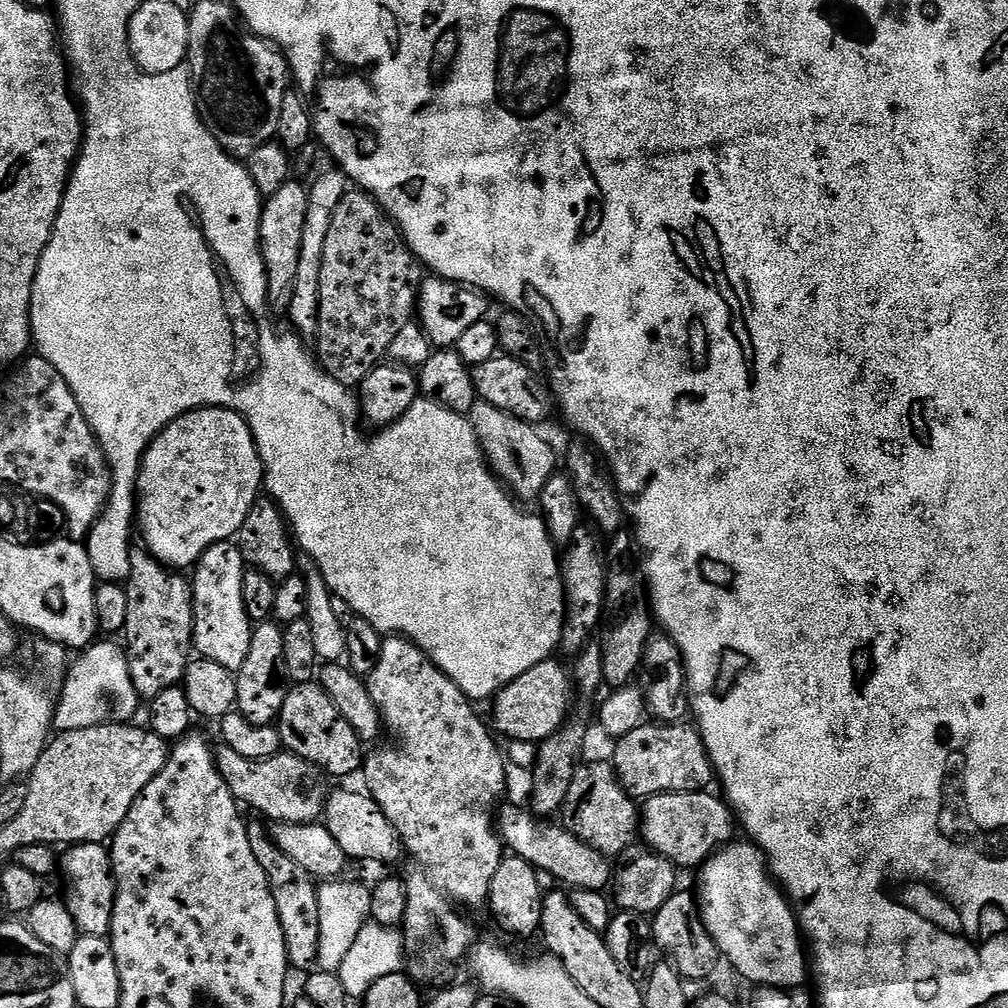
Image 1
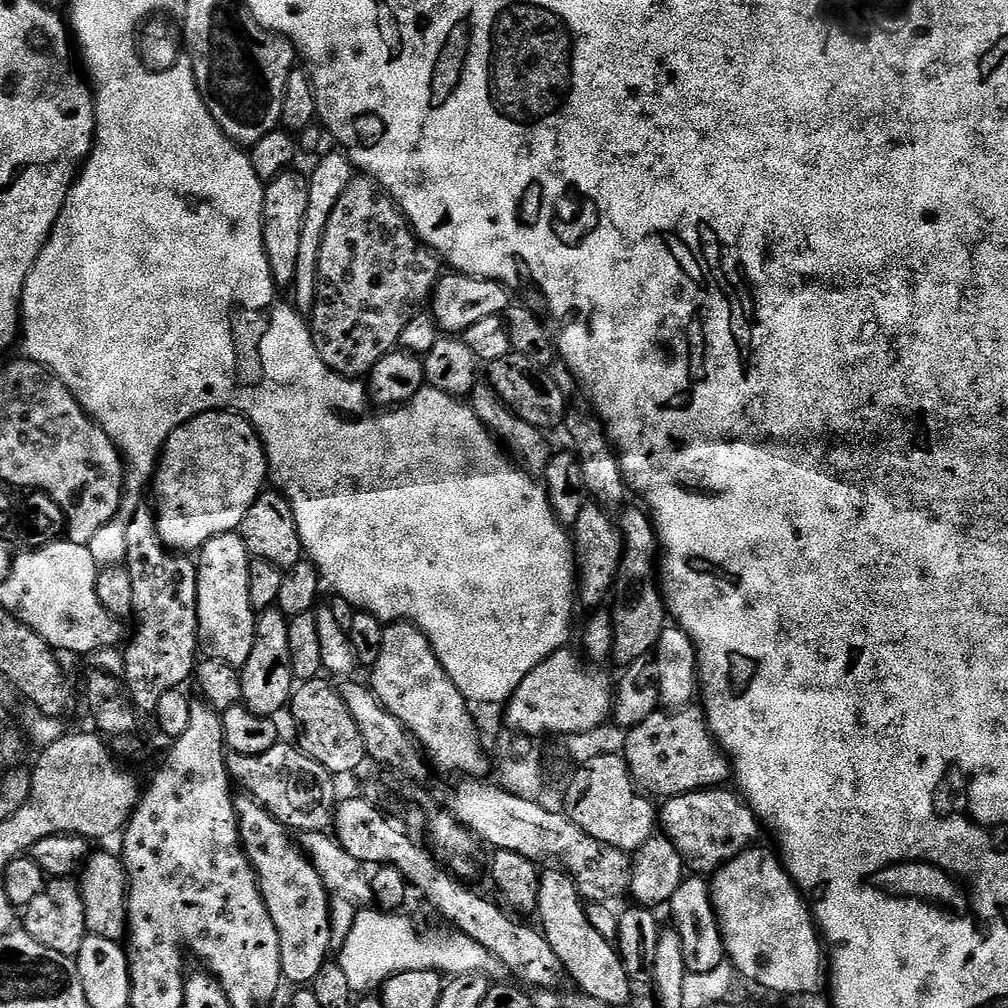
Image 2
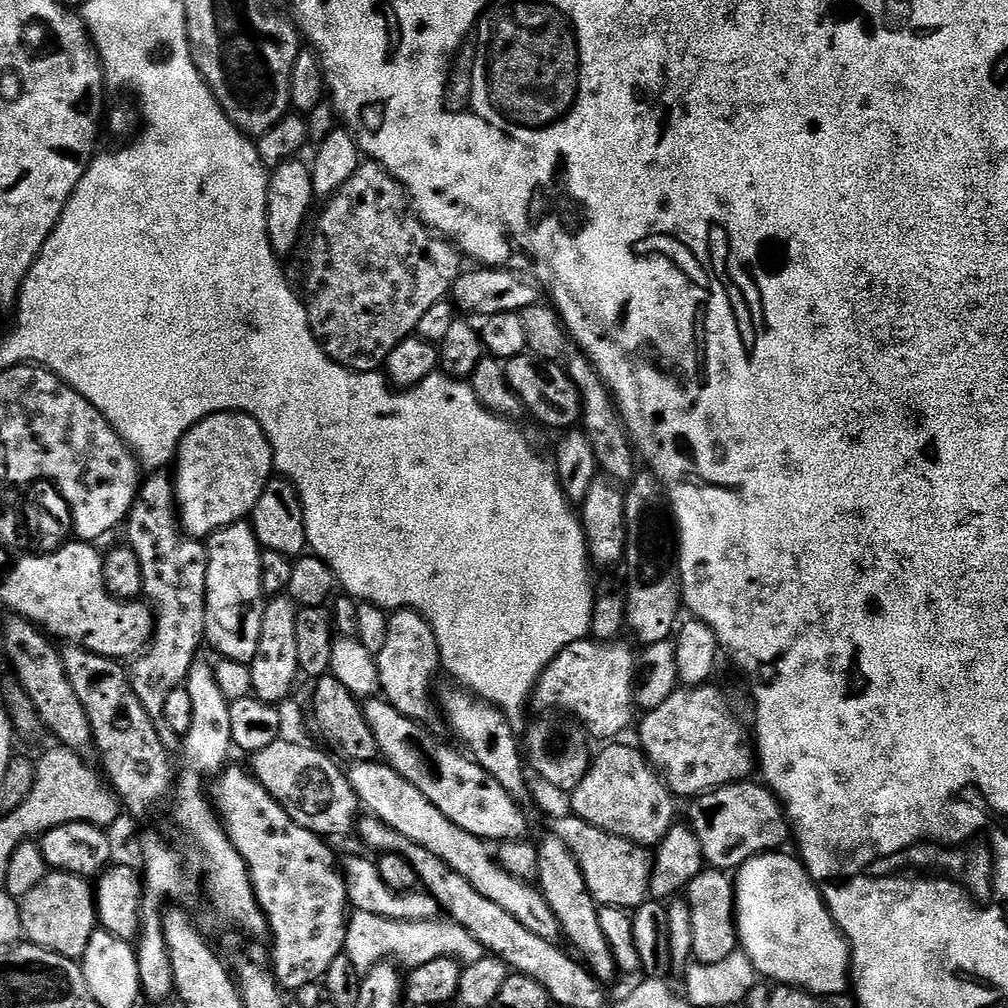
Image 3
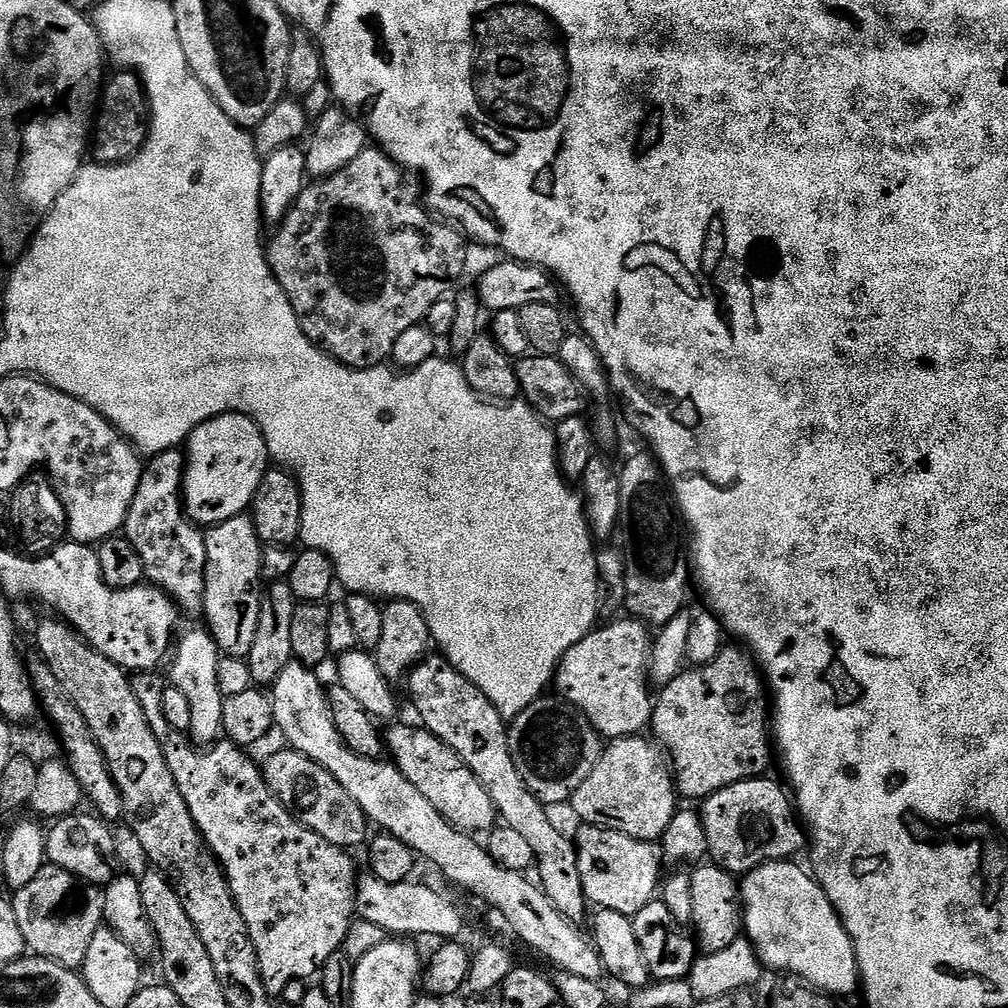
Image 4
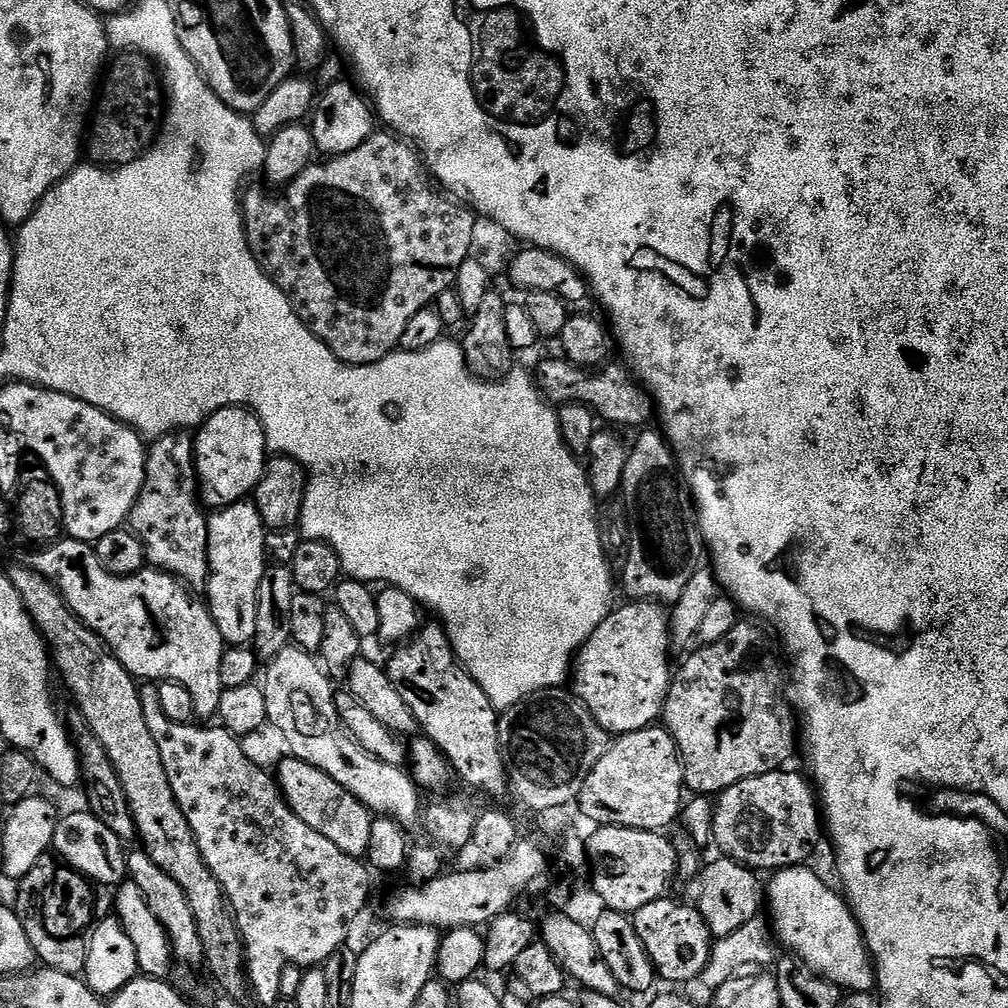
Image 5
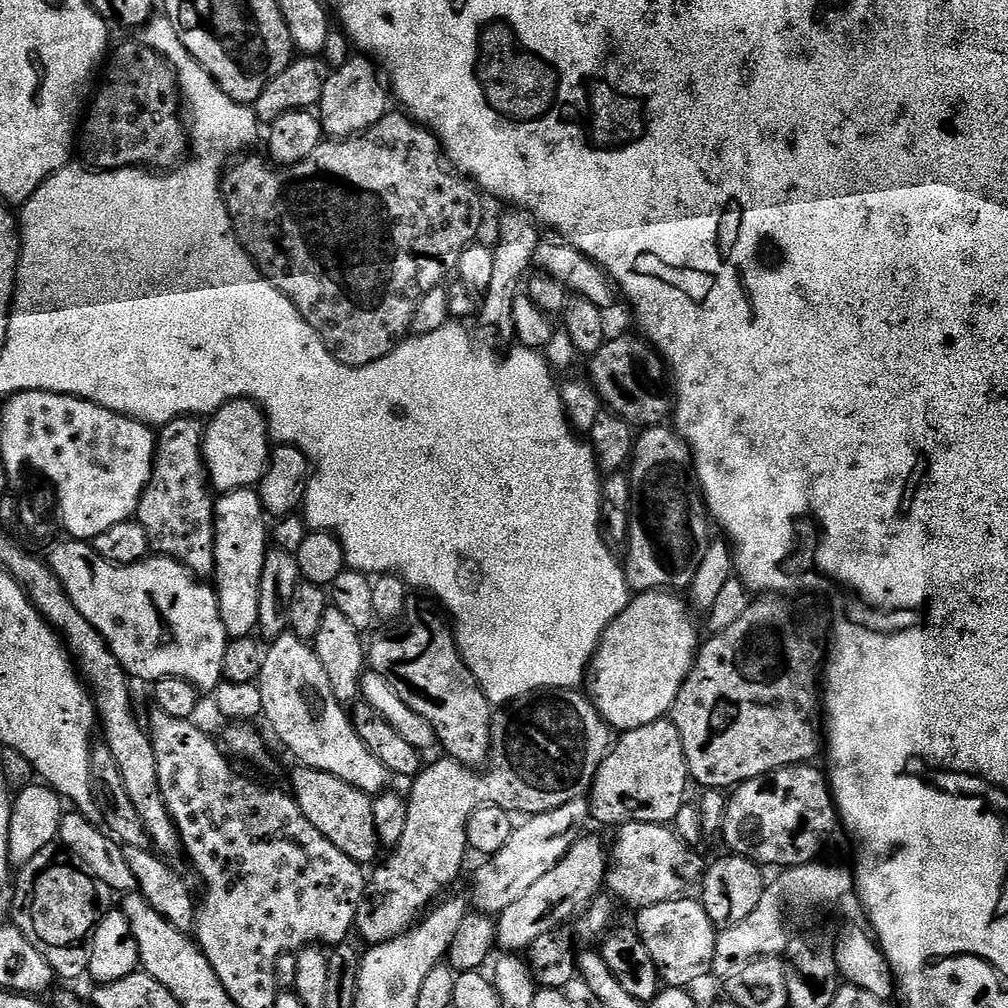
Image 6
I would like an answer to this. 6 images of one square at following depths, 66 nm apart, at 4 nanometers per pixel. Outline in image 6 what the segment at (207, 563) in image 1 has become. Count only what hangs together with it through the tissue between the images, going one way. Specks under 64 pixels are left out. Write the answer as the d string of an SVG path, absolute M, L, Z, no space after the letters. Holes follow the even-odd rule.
M255 487L226 492L216 500L214 587L222 626L226 626L226 634L233 640L251 636L258 629L258 590L262 582L262 566L270 547L270 524L267 522L260 493Z

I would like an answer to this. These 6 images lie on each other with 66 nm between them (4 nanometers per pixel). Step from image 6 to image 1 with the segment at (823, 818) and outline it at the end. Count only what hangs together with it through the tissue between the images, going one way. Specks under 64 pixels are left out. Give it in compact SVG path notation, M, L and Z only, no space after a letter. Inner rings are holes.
M711 791L702 792L663 792L657 796L649 796L639 809L639 835L643 843L660 856L665 856L677 869L699 869L705 860L709 860L715 852L719 852L725 844L733 843L732 824L734 828L734 813L723 799L711 796Z

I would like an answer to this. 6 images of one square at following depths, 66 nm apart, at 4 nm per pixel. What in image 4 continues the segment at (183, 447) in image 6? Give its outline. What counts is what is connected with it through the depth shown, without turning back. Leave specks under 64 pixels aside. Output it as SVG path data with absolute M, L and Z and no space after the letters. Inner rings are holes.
M170 448L141 467L138 490L134 490L134 502L130 502L122 534L142 558L144 580L162 589L183 615L185 612L200 618L206 598L205 529L184 511L185 463L185 453L180 448Z

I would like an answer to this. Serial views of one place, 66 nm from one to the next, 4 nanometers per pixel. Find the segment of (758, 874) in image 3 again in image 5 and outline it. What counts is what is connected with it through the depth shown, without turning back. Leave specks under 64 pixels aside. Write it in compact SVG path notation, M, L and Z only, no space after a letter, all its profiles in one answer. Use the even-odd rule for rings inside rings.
M796 865L771 875L766 902L770 904L773 935L783 949L843 991L871 993L876 986L875 965L860 924L843 895L835 893L810 869L807 865Z

